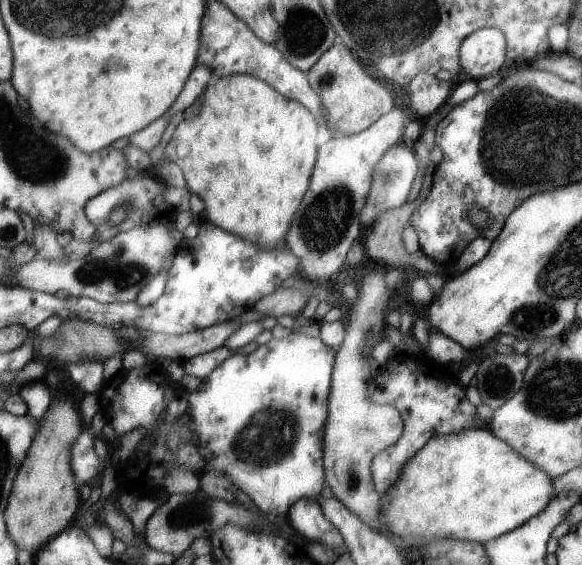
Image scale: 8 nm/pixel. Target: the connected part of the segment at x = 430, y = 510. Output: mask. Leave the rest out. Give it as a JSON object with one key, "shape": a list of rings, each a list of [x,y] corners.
{"shape":[[[486,426],[464,429],[454,434],[436,435],[406,464],[390,496],[384,496],[390,502],[382,506],[379,522],[406,541],[417,539],[418,546],[438,539],[464,539],[484,544],[540,514],[554,498],[553,492],[553,478],[547,472],[516,452],[507,441],[486,430]]]}

